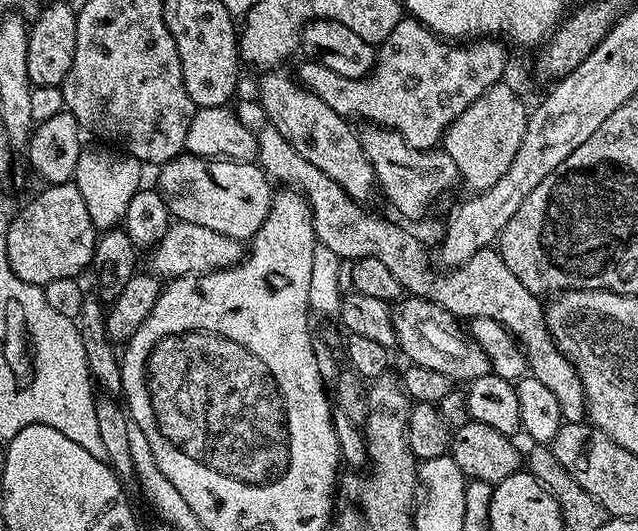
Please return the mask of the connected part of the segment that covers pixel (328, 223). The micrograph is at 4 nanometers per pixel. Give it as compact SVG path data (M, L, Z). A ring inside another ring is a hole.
M258 101L243 102L240 106L236 105L234 111L241 120L241 124L245 124L245 128L249 128L253 132L253 136L257 140L257 162L263 167L263 172L268 179L275 184L283 182L279 184L287 188L298 188L303 197L307 199L307 204L311 208L311 223L315 229L316 243L335 252L340 260L357 258L381 260L389 267L389 272L393 272L393 276L403 285L403 289L408 295L417 298L430 298L431 301L438 302L444 310L448 310L456 319L492 318L497 320L497 324L505 327L523 349L530 377L541 380L541 384L545 384L545 388L549 388L549 392L553 392L553 396L557 396L557 404L565 416L571 414L571 406L582 407L584 405L583 385L578 374L575 373L575 369L571 366L571 361L555 347L555 342L547 330L546 317L541 313L540 295L529 292L529 288L525 288L525 284L521 284L521 280L517 280L517 276L513 276L513 272L509 272L509 264L505 264L505 260L501 260L501 256L497 252L487 252L482 256L472 258L464 266L458 267L452 273L455 274L452 278L446 278L443 274L434 274L431 271L431 262L427 259L426 248L413 235L406 234L401 227L394 226L393 223L386 222L385 219L378 218L375 214L370 214L367 208L354 202L336 182L329 180L317 168L313 168L313 164L305 161L291 147L289 140L285 140L285 136L281 136L281 132L277 132L277 128L268 120L267 114Z

